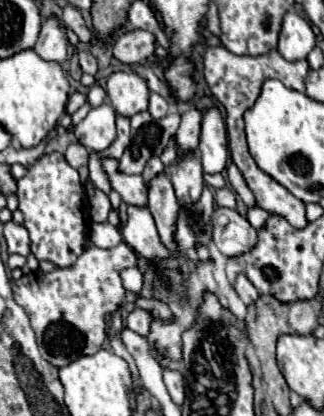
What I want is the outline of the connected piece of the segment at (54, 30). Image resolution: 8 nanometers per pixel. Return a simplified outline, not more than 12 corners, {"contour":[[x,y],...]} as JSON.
{"contour":[[57,16],[41,22],[35,52],[63,64],[69,42]]}

